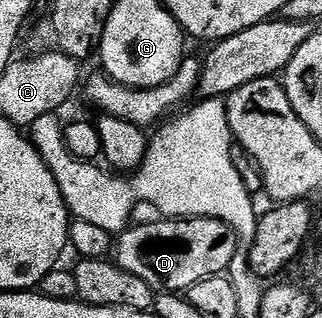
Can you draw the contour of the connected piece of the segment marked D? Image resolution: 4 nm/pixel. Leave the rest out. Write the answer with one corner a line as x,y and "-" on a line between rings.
209,217
156,219
149,225
136,225
124,230
114,241
114,263
130,275
138,275
142,283
159,295
187,294
194,283
207,277
219,277
232,269
232,261
241,252
242,242
232,226

